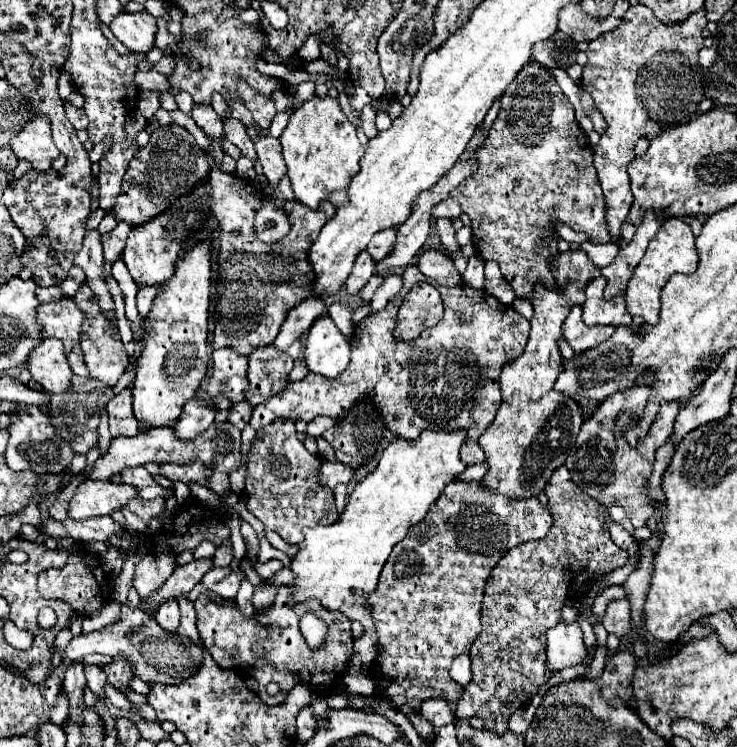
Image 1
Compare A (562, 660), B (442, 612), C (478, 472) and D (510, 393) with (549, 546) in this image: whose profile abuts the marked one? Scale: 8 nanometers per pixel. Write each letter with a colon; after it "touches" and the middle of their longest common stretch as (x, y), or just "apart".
A: touches (545, 647)
B: touches (496, 564)
C: apart
D: touches (551, 475)

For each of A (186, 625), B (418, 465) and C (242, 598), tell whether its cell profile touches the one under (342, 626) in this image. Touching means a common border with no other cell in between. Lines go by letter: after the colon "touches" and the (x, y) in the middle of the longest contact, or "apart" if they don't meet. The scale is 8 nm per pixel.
A: touches (196, 624)
B: touches (333, 610)
C: touches (241, 612)

